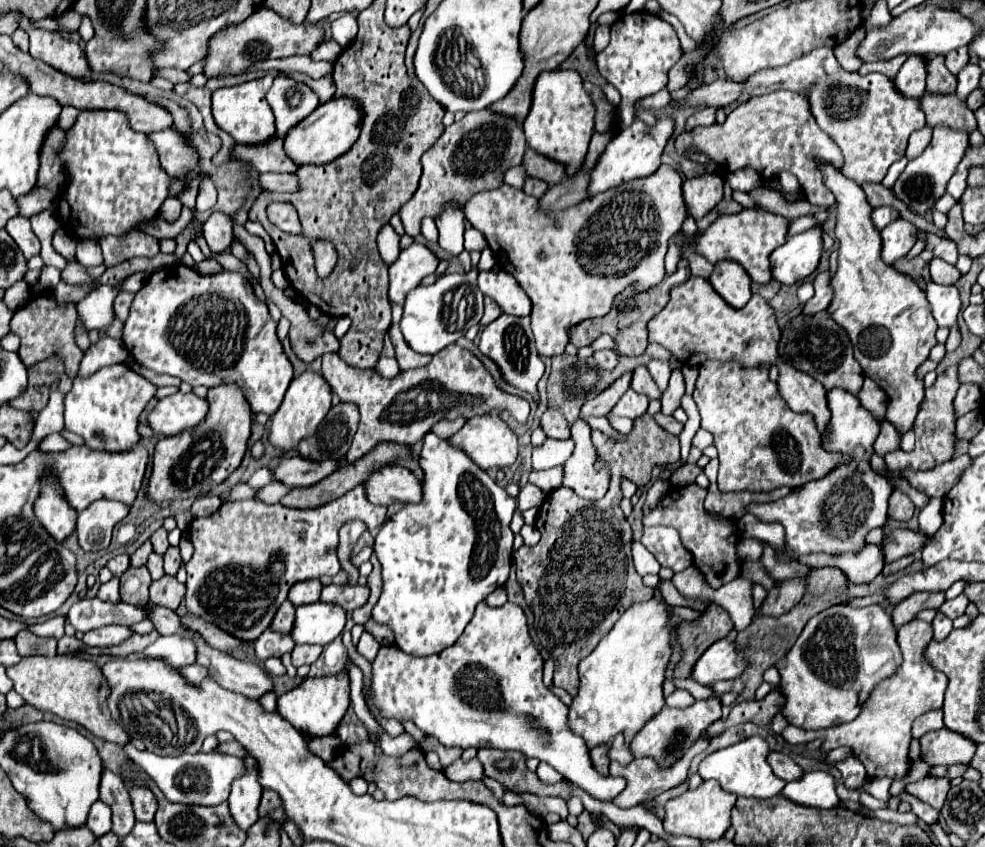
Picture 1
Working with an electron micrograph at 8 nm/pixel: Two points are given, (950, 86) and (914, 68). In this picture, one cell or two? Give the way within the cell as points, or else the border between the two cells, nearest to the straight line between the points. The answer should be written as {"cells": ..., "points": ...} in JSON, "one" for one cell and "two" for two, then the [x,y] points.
{"cells":"two","points":[[923,56],[925,60],[925,69],[927,72],[925,79],[925,91]]}

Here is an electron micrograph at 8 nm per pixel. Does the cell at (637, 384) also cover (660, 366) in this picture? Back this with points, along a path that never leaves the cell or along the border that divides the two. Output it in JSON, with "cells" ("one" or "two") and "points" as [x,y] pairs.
{"cells":"two","points":[[647,366],[648,372],[650,373],[652,380],[656,383],[656,386],[658,386],[658,388],[663,393]]}

